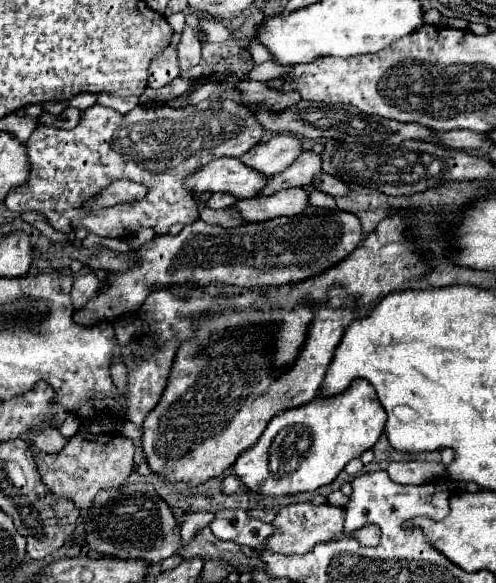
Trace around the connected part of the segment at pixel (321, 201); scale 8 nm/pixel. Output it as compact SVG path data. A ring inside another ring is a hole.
M312 191L310 193L310 205L314 205L314 207L324 207L324 209L334 209L336 207L336 201L334 201L334 197L330 197L330 195L326 195L324 191Z

